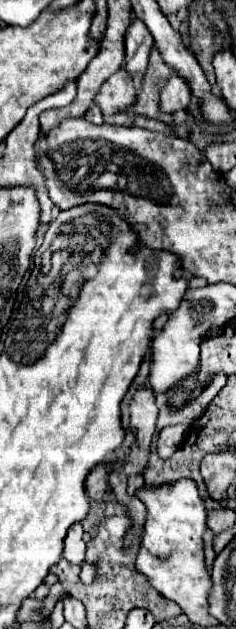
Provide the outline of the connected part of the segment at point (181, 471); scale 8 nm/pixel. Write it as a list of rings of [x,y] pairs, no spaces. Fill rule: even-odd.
[[[198,443],[180,447],[168,459],[160,459],[156,449],[152,449],[150,461],[144,469],[146,485],[160,485],[160,483],[166,483],[166,481],[182,479],[184,475],[200,475],[198,465],[200,465],[202,457],[204,457],[204,453],[198,455]]]

